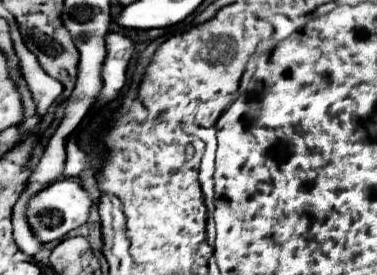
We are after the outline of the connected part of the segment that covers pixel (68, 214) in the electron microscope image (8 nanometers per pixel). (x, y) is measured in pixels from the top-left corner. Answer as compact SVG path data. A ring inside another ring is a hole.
M56 180L50 186L46 186L44 190L40 190L38 194L34 194L34 198L30 198L30 202L26 204L26 216L30 222L30 230L34 236L38 236L38 240L42 244L52 242L52 240L62 240L70 230L82 226L88 220L88 212L90 212L90 196L86 194L86 190L76 184L74 180Z

